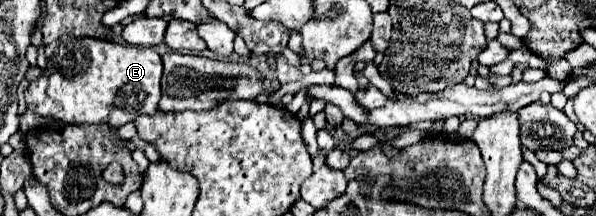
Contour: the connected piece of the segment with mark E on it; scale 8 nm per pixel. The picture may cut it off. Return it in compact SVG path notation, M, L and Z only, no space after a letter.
M61 35L57 41L45 47L47 65L43 73L33 79L25 91L27 107L37 115L55 117L61 123L105 123L111 121L113 127L121 127L129 121L135 121L137 115L151 115L157 111L161 99L161 73L163 63L161 55L153 47L135 47L119 45L93 37L73 37Z

